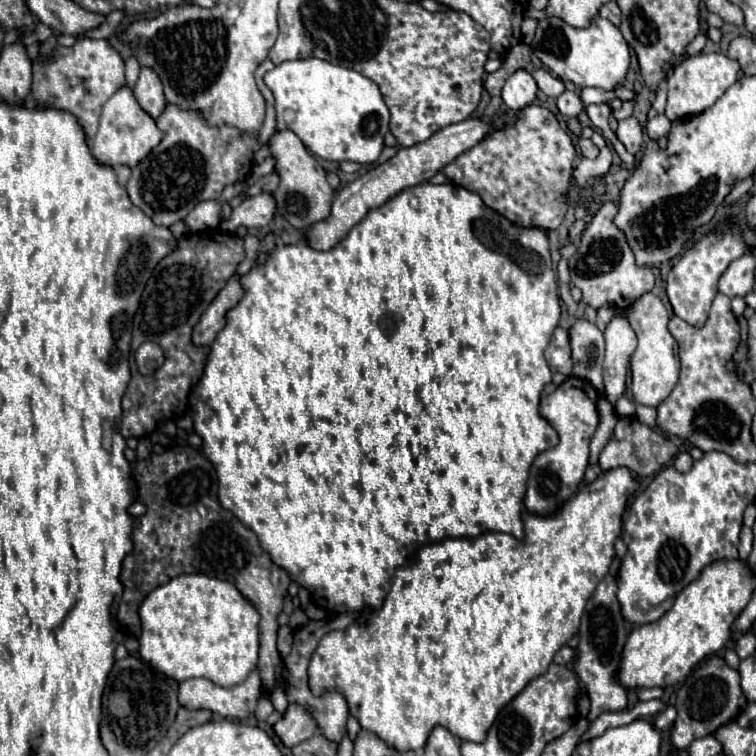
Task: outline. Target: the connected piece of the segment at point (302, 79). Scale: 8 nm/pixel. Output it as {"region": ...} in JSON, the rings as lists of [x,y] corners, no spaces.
{"region":[[[310,57],[276,65],[264,75],[264,83],[276,99],[276,129],[294,131],[314,155],[326,161],[354,161],[360,165],[370,165],[380,157],[390,111],[378,85],[368,77]]]}

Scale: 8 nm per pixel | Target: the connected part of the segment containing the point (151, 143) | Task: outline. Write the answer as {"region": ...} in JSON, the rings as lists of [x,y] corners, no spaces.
{"region":[[[124,85],[102,107],[100,127],[98,127],[96,137],[90,141],[90,151],[92,151],[94,159],[102,165],[136,167],[162,141],[162,137],[164,137],[164,133],[156,127],[154,119],[140,109],[132,89]]]}

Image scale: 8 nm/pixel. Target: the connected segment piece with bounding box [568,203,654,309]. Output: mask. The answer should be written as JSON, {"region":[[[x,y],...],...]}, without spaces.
{"region":[[[604,203],[592,217],[588,227],[582,231],[578,251],[568,259],[572,283],[582,291],[582,301],[594,309],[600,309],[604,305],[628,309],[636,299],[640,299],[654,287],[654,273],[650,269],[636,267],[624,233],[614,225],[614,215],[616,205]]]}

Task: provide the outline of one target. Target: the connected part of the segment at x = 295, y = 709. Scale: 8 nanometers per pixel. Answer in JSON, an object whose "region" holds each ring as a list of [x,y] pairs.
{"region":[[[290,705],[284,717],[278,723],[274,723],[272,729],[286,747],[294,747],[316,733],[316,723],[304,707]]]}

